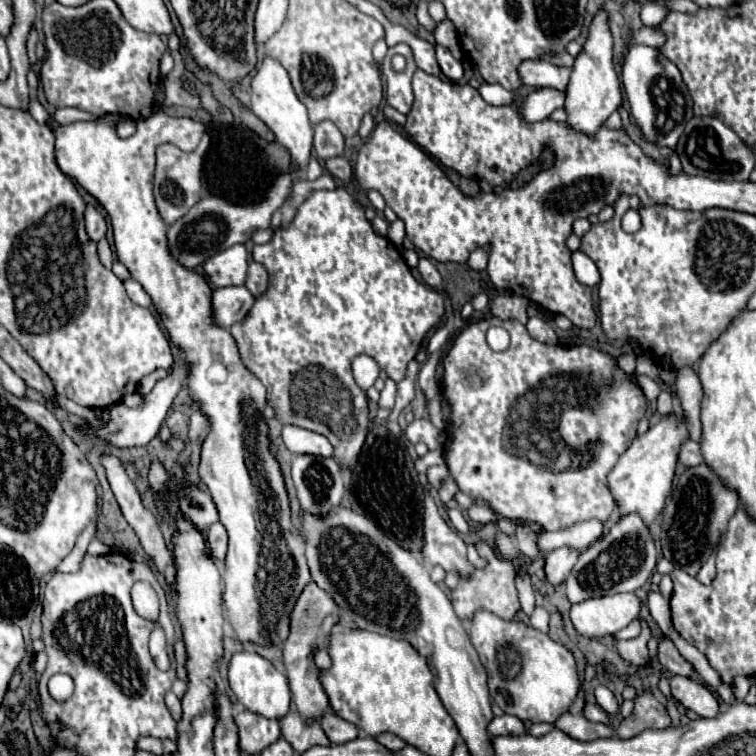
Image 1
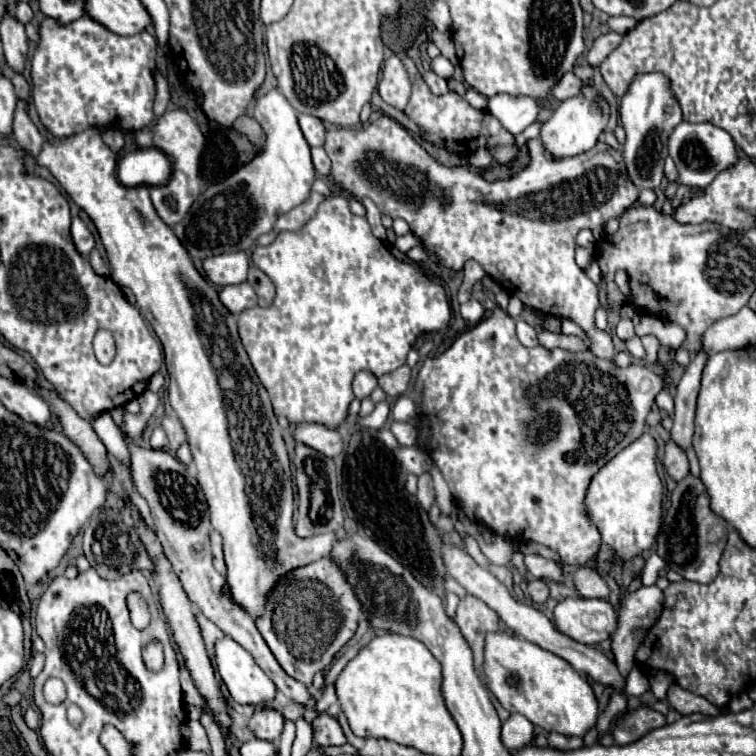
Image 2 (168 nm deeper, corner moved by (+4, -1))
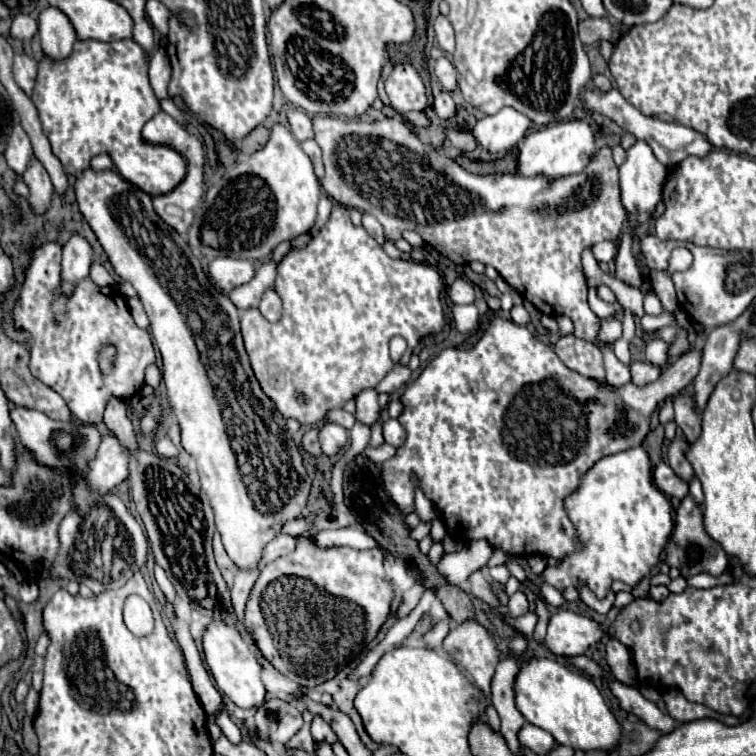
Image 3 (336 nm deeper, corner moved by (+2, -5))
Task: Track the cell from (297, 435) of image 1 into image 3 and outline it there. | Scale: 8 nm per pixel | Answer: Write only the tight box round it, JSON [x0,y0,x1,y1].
[319,424,347,456]

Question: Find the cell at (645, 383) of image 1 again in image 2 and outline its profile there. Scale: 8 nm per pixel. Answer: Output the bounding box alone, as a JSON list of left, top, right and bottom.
[655,390,673,416]

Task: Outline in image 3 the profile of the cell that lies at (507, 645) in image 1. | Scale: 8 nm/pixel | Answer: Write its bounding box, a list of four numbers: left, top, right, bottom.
[515,658,621,750]

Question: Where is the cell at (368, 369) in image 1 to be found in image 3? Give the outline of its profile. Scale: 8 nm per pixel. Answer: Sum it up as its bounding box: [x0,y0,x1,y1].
[355,388,381,426]

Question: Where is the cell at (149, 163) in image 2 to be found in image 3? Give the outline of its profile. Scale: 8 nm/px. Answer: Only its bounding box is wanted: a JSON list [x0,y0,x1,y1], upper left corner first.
[33,40,187,196]

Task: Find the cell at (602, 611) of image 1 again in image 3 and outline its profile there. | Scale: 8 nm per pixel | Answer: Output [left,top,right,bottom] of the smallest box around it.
[545,610,603,658]

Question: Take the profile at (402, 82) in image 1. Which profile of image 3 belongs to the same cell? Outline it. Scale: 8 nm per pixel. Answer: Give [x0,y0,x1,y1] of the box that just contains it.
[385,64,427,114]

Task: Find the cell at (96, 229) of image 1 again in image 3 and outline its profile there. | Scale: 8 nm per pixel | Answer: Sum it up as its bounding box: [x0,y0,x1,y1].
[59,236,93,296]

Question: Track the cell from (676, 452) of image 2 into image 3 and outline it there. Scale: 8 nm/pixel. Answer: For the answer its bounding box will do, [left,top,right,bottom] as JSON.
[653,462,689,500]

